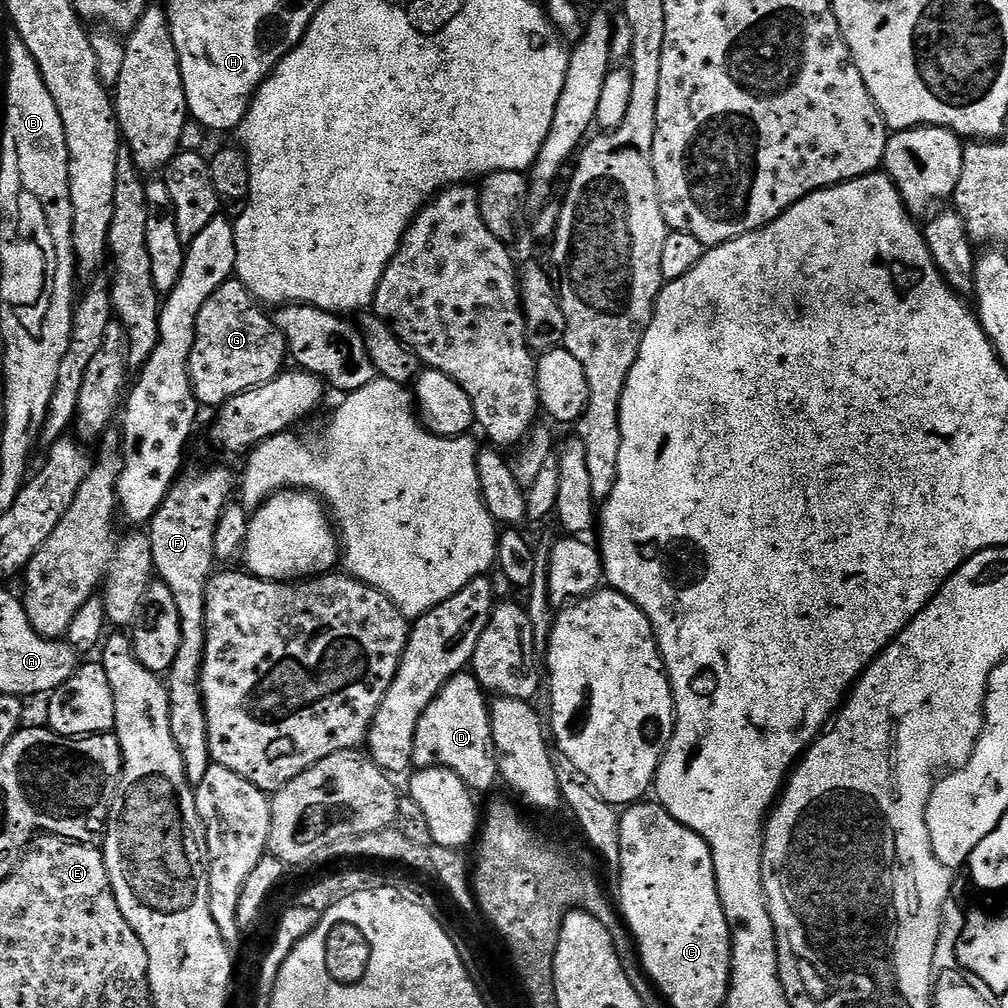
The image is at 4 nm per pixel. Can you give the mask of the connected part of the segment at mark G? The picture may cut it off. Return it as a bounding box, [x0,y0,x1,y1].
[188,279,288,406]

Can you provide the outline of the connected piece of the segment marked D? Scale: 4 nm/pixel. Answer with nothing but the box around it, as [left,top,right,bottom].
[413,670,498,793]

